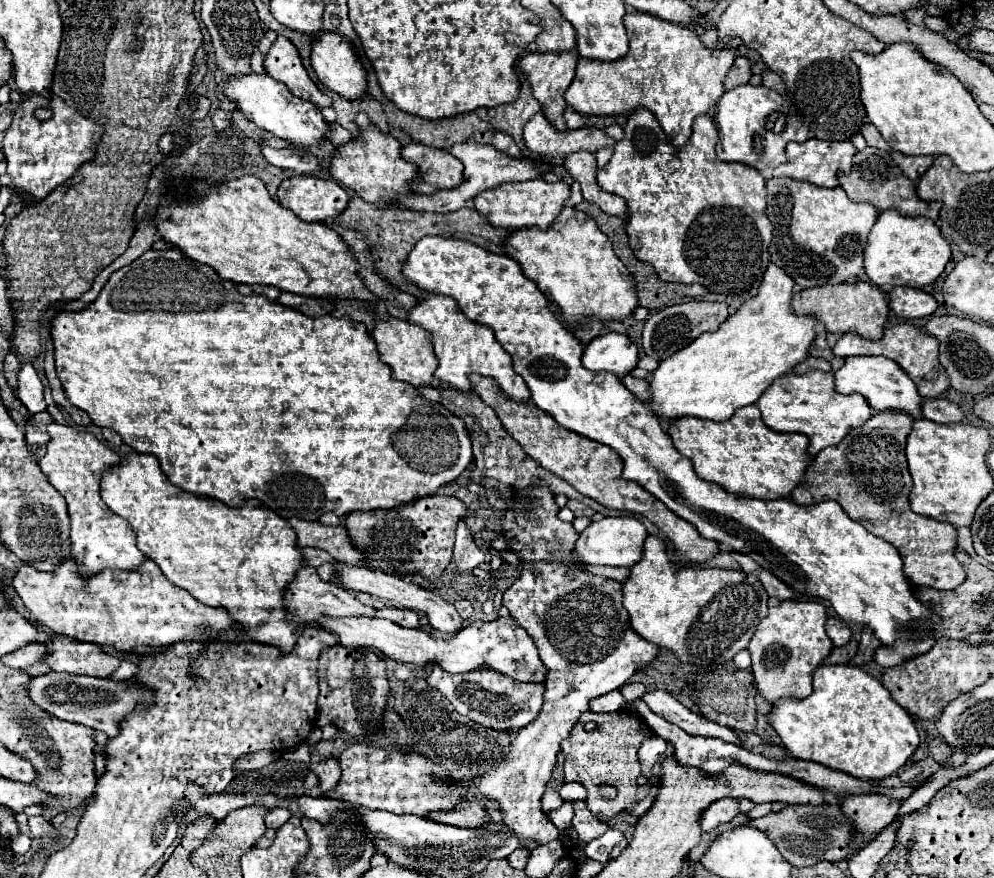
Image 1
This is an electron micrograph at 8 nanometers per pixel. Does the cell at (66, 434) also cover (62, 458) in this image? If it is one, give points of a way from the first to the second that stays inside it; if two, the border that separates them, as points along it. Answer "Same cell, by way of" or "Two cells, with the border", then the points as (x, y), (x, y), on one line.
Same cell, by way of (58, 451)

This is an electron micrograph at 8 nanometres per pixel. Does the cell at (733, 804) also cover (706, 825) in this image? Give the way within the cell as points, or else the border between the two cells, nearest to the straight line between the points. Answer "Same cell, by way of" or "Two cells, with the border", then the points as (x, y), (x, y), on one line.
Same cell, by way of (717, 808)

